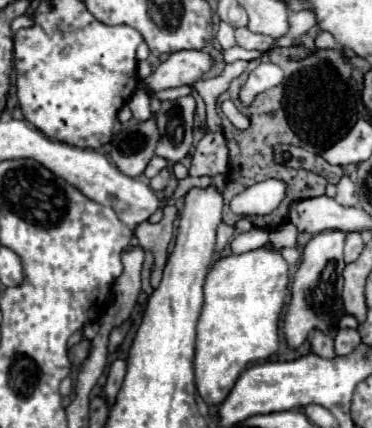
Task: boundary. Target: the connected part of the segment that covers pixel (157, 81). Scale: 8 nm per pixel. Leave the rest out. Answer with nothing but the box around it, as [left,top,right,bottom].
[148,50,212,90]

